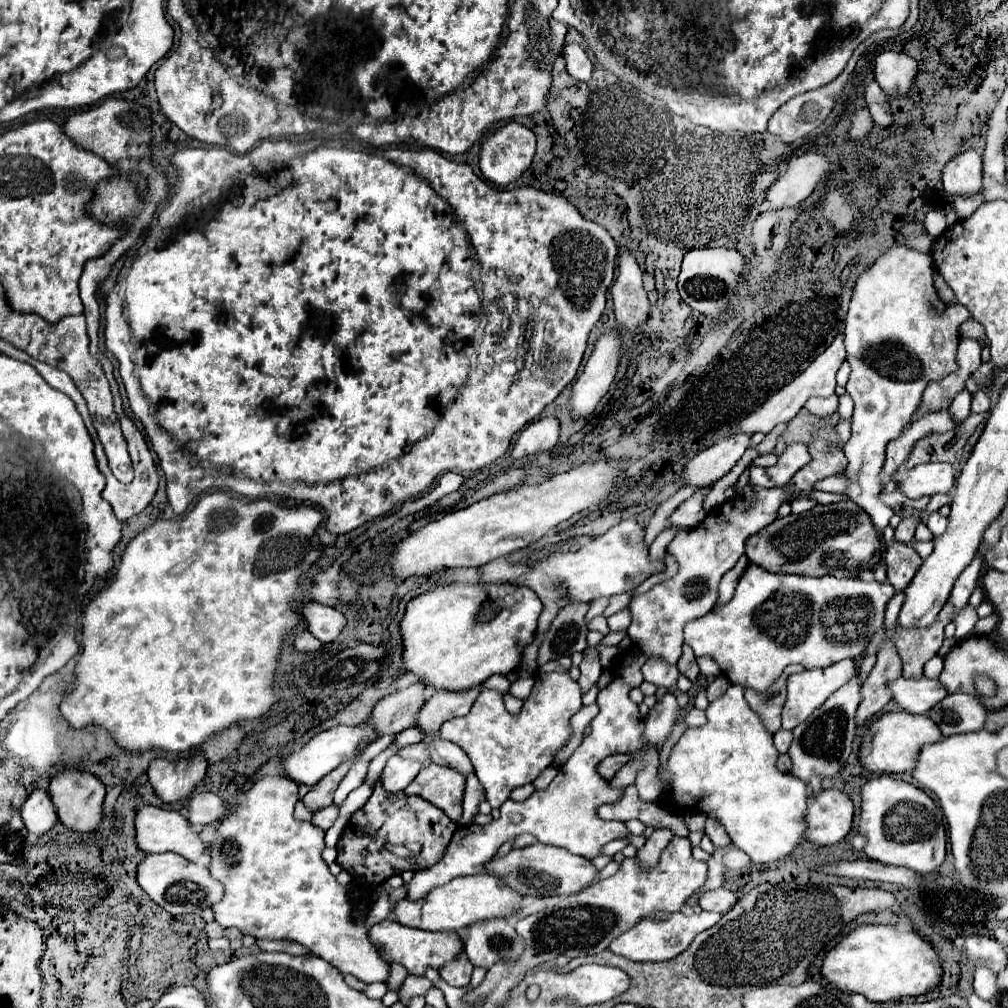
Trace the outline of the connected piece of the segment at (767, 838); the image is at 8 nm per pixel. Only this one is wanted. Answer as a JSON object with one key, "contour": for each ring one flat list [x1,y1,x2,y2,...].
{"contour":[[730,685,722,697,718,697,708,705,706,717,708,717,706,725,684,731,680,741,672,747,666,765,658,767,658,781,662,789,668,791,668,799,674,797,678,809,686,807,686,813,698,811,708,817,714,817,726,829,730,841,738,849,742,849,752,859,752,863,760,861,772,863,784,859,802,841,806,783,790,773,780,773,776,769,778,751,774,747,772,733,744,701,744,687]]}

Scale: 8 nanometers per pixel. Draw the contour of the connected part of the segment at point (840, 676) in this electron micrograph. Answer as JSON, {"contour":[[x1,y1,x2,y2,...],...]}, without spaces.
{"contour":[[844,659,844,661,830,665,830,667,824,667,824,669,808,669,808,671,790,675,786,681,788,695,786,695,786,703,782,709,782,729,792,731,794,727,798,727,814,709,818,709,828,699,830,693,840,689,854,675,856,675,856,665,852,659]]}

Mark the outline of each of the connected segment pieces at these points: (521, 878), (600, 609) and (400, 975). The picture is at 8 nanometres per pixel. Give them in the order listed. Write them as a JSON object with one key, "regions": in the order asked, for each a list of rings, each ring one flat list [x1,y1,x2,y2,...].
{"regions":[[[534,843,522,849,512,849,504,857,496,855,492,861,488,861,486,873,500,877,502,885,516,889,516,893,520,895,546,897,546,895,572,895,586,889,588,885,594,883,598,869,594,869,588,859,572,855,566,849]],[[608,597,594,599,594,601,590,603,590,609,588,609,588,613,586,613,586,621,590,621,590,619,592,619,592,617,596,617,596,615,602,615,606,607,608,607]],[[400,964,390,965,390,975,387,981,389,990,398,990,406,979,408,972,405,967]]]}

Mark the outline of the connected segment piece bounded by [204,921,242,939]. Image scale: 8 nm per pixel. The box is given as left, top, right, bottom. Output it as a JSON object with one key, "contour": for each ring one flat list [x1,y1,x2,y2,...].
{"contour":[[216,921,206,923,204,929,206,929,208,937,228,937,228,939,232,939,232,937,242,937,238,929,224,929,224,927,222,927,220,923,216,923]]}

